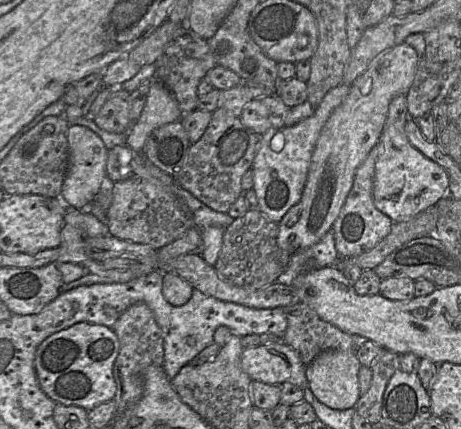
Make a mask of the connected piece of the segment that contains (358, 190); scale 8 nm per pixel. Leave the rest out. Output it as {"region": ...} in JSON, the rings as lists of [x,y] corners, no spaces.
{"region":[[[376,144],[356,170],[352,188],[332,225],[339,258],[357,257],[373,249],[391,231],[393,221],[379,211],[373,203],[373,182],[378,155],[379,145]]]}

